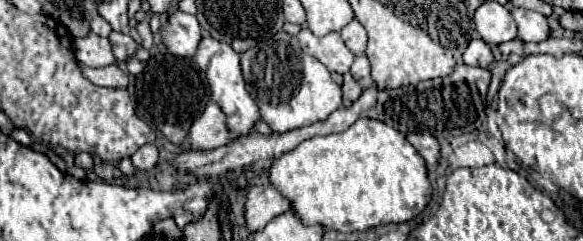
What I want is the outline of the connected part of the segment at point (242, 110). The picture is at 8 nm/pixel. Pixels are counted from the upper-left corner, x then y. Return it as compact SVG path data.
M204 36L200 42L200 48L196 50L194 60L200 66L200 70L206 72L206 78L208 78L210 90L212 90L212 98L224 110L226 122L228 122L230 130L236 134L234 138L250 134L252 124L256 120L260 120L260 114L258 114L256 102L244 88L244 78L242 78L242 70L240 70L240 54L232 52L232 48L228 48L228 44L220 44L220 40L212 40L212 36Z

